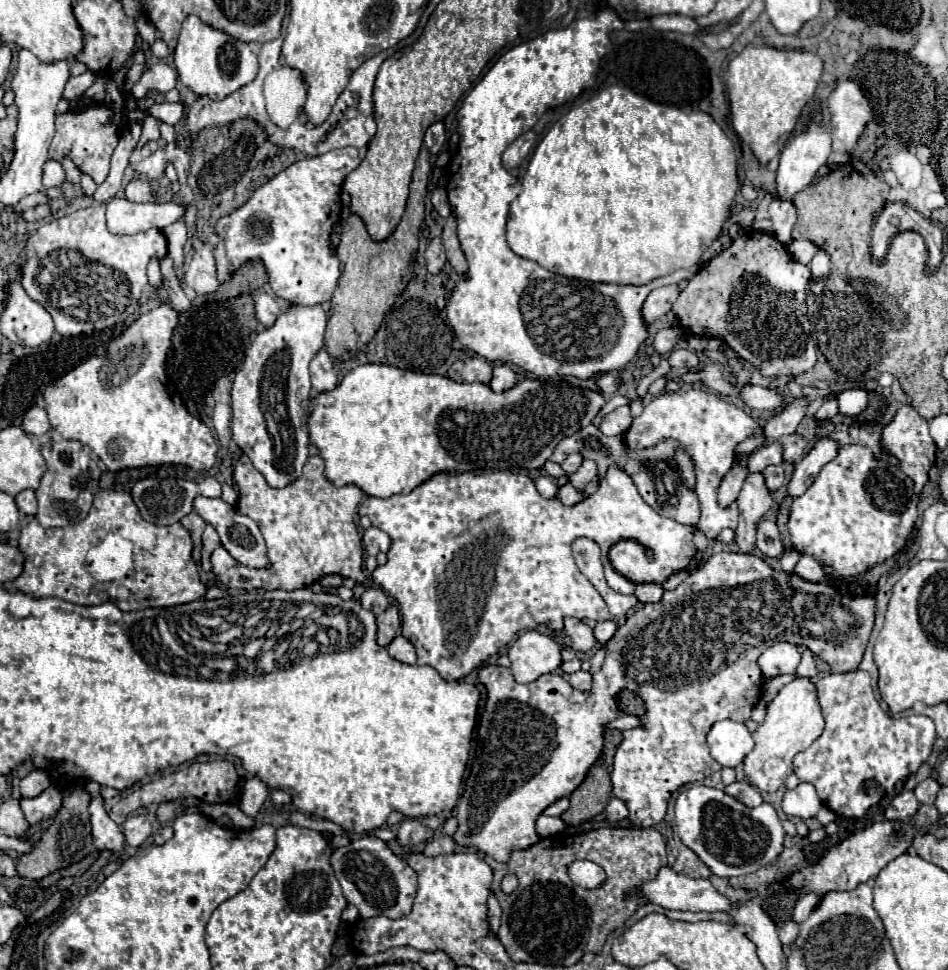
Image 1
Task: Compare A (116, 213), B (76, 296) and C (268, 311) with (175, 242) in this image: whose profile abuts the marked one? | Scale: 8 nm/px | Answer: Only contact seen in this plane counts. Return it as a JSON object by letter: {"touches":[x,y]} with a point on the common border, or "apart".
{"A":{"touches":[172,222]},"B":{"touches":[165,240]},"C":"apart"}

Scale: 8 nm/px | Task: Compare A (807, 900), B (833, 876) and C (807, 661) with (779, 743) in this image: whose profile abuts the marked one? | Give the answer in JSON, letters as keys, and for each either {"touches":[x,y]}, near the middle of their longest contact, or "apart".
{"A":"apart","B":"apart","C":{"touches":[804,676]}}

